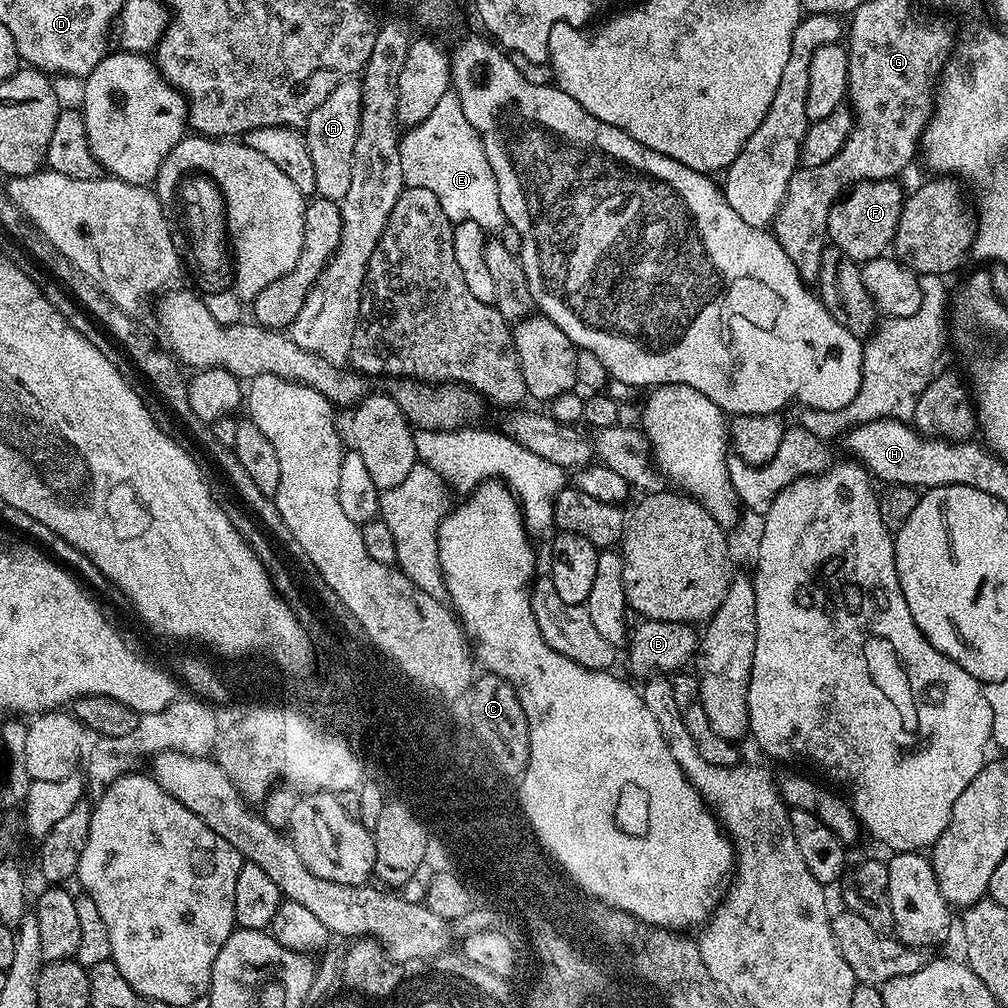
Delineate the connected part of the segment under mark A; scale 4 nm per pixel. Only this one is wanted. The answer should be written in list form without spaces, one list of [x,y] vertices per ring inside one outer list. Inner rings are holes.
[[[356,78],[343,80],[310,114],[308,123],[303,129],[304,137],[310,150],[310,159],[314,162],[316,196],[322,200],[339,201],[346,198],[350,186],[350,166],[354,162],[354,141],[358,138],[358,122],[362,114],[362,90]]]

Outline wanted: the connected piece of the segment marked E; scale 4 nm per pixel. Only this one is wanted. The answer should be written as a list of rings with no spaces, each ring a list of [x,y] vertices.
[[[449,90],[431,114],[401,135],[400,157],[405,185],[431,190],[442,210],[446,210],[446,218],[456,224],[467,220],[478,222],[485,230],[499,230],[505,224],[504,211],[498,202],[498,182],[490,170],[484,143],[478,130],[470,126],[455,91]]]

